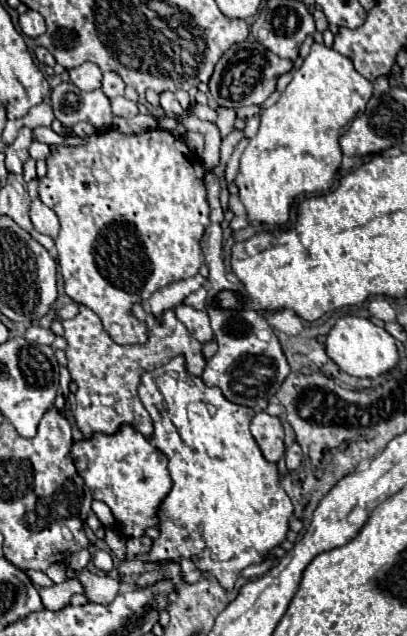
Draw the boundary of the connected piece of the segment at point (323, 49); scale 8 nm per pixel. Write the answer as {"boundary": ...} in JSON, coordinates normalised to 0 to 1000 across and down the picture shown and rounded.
{"boundary":[[[771,68],[762,86],[747,93],[742,105],[722,115],[717,127],[688,149],[683,162],[649,171],[639,181],[639,203],[590,247],[590,266],[575,281],[585,294],[585,313],[604,325],[609,347],[634,347],[654,354],[698,354],[713,341],[717,319],[742,303],[796,303],[816,294],[821,275],[835,263],[840,237],[830,219],[855,206],[865,187],[894,175],[904,156],[914,153],[914,131],[894,124],[865,102],[865,96],[791,68]]]}

